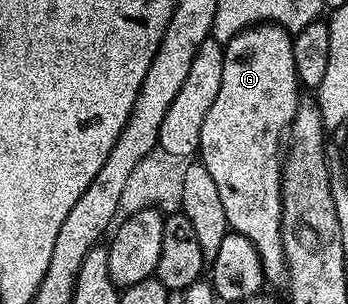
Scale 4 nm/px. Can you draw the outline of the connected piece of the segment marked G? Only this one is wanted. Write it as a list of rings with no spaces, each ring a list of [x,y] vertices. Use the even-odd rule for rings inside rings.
[[[273,24],[253,25],[240,31],[230,42],[224,46],[224,76],[220,76],[220,92],[216,92],[216,100],[212,100],[212,108],[208,108],[208,116],[204,116],[204,125],[200,128],[200,144],[198,154],[203,166],[208,168],[212,180],[216,180],[216,189],[220,192],[220,201],[224,203],[224,216],[228,216],[230,230],[240,236],[248,236],[260,256],[262,265],[262,277],[267,283],[278,286],[287,281],[286,257],[284,256],[284,244],[282,243],[282,163],[284,161],[284,139],[287,137],[290,125],[300,105],[298,90],[300,83],[296,76],[296,64],[292,60],[292,44],[294,38],[289,30]]]

